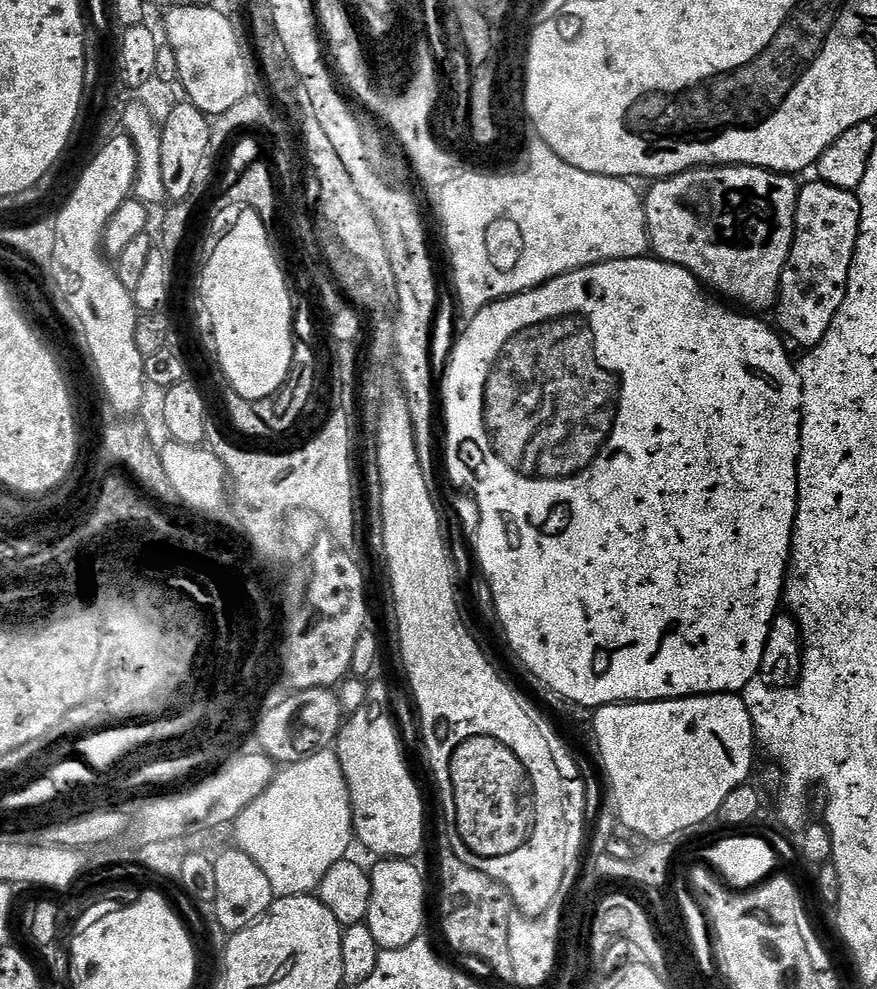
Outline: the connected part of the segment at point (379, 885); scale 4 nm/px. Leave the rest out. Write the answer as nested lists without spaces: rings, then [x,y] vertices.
[[[382,859],[382,866],[371,865],[372,889],[370,890],[370,910],[366,921],[374,942],[384,938],[383,950],[402,950],[410,942],[421,939],[424,919],[428,916],[428,888],[418,863],[411,859]]]

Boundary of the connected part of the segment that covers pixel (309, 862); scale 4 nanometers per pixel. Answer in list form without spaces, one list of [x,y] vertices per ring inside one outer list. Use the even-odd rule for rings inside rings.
[[[324,749],[310,759],[283,767],[267,790],[241,812],[232,824],[232,830],[235,845],[262,867],[277,899],[313,893],[326,871],[345,859],[351,844],[354,844],[351,796],[337,751]]]

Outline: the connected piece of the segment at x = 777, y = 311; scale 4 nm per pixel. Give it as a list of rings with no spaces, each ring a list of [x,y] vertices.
[[[813,179],[813,184],[804,184],[796,200],[796,233],[792,239],[792,249],[780,279],[780,299],[774,309],[775,323],[779,331],[789,341],[805,344],[811,350],[824,341],[830,322],[838,314],[848,289],[848,275],[852,269],[852,259],[856,253],[856,243],[860,233],[860,198],[855,191],[830,186],[823,180]]]

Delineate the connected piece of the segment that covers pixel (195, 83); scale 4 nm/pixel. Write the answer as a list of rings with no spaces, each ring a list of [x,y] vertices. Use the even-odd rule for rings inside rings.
[[[219,7],[172,8],[165,18],[168,27],[166,43],[176,55],[178,84],[184,87],[187,103],[198,106],[209,118],[221,116],[230,106],[253,91],[252,76],[248,73],[248,56],[240,45],[236,28],[219,12]]]

